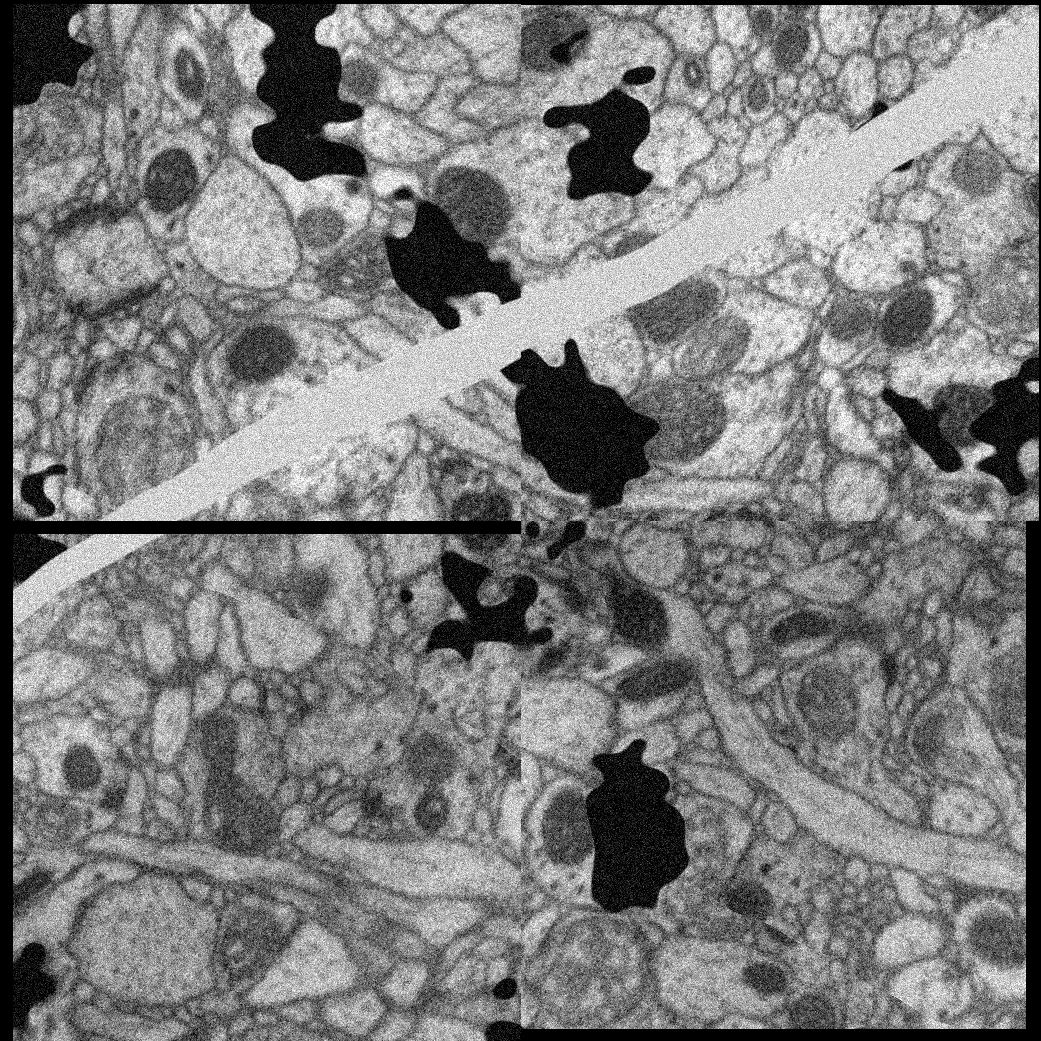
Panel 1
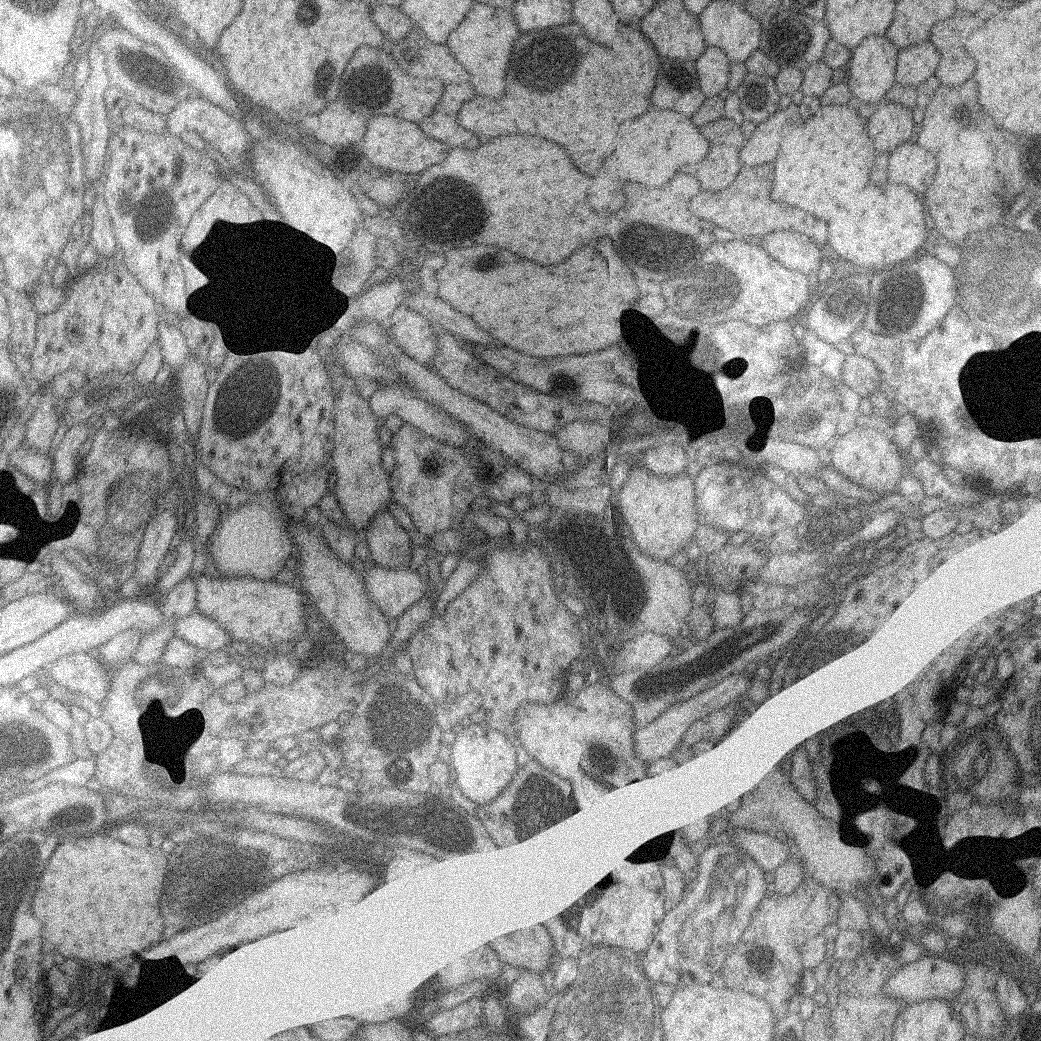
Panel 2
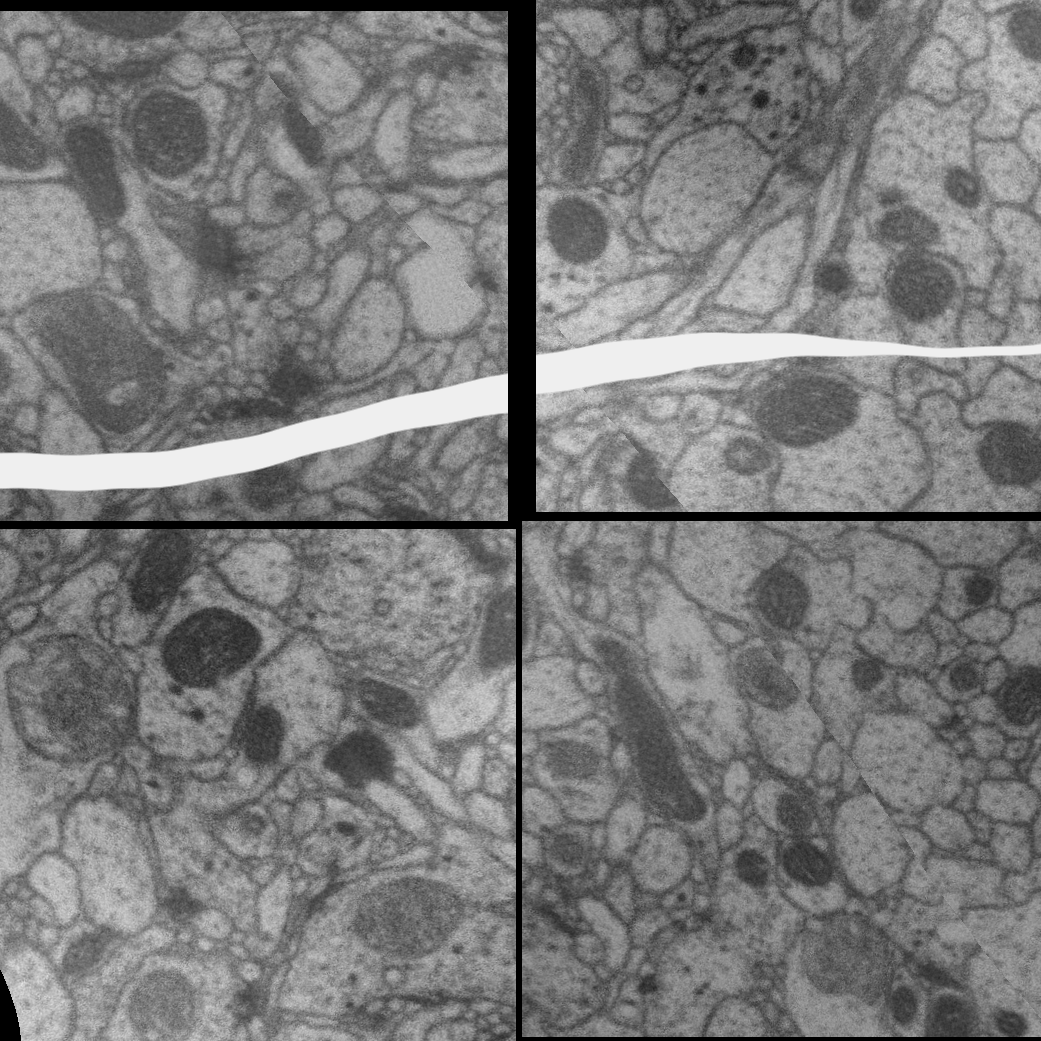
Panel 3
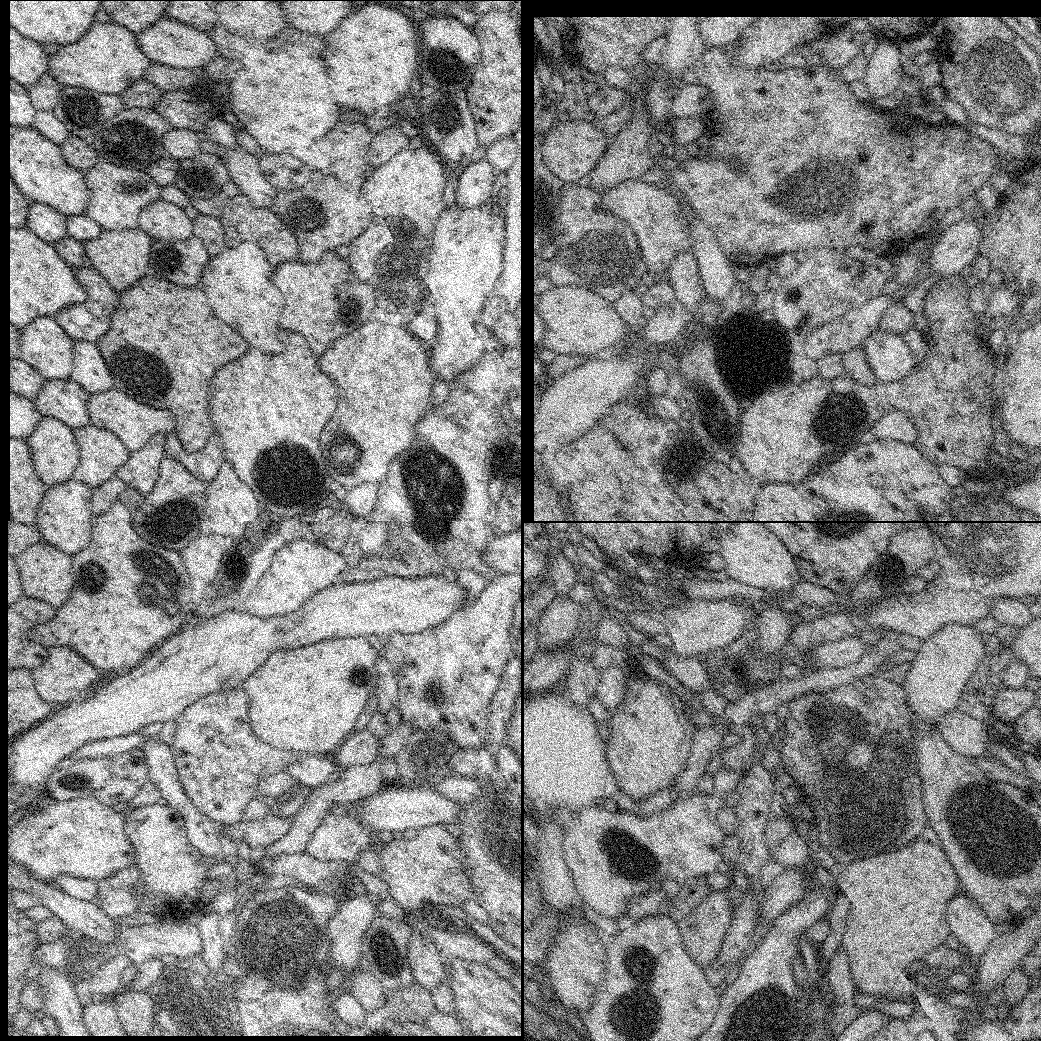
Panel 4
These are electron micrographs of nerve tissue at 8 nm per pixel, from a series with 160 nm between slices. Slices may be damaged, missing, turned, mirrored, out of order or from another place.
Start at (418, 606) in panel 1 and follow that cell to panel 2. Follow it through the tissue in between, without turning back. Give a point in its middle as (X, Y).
(390, 545)

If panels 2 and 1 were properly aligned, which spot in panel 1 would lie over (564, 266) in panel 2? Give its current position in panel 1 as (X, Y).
(571, 266)

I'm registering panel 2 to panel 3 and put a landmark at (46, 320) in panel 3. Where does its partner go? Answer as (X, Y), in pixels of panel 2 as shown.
(193, 904)

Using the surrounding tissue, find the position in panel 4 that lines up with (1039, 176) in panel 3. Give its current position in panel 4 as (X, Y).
(19, 562)

